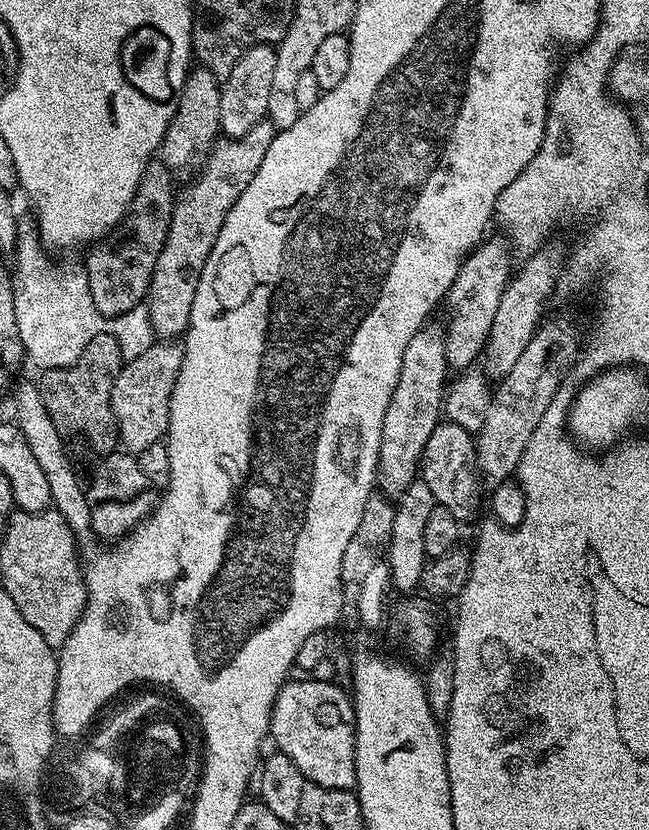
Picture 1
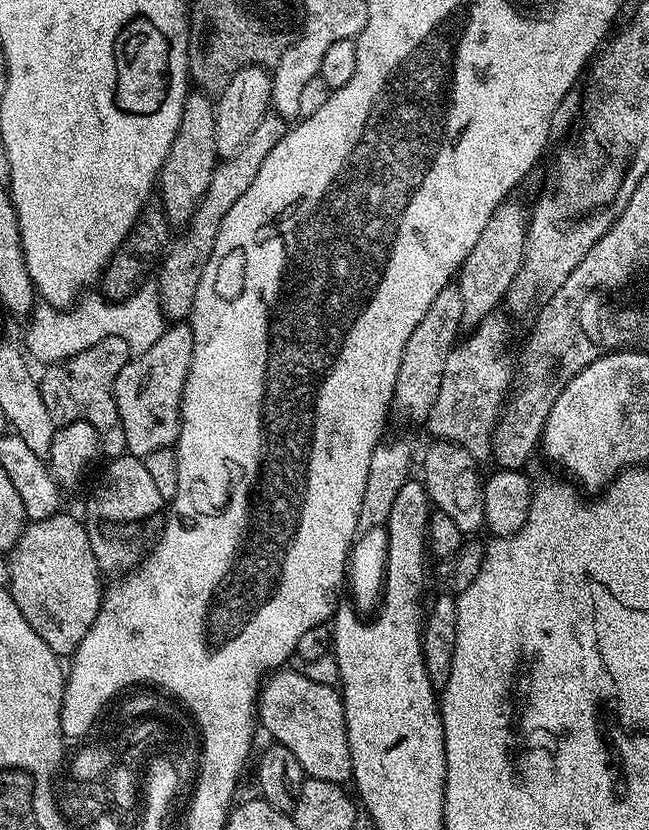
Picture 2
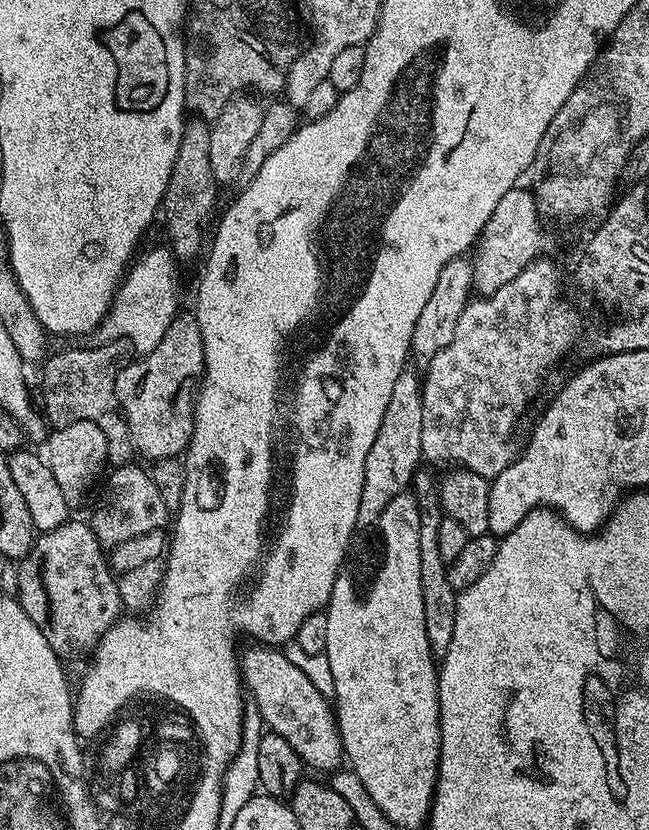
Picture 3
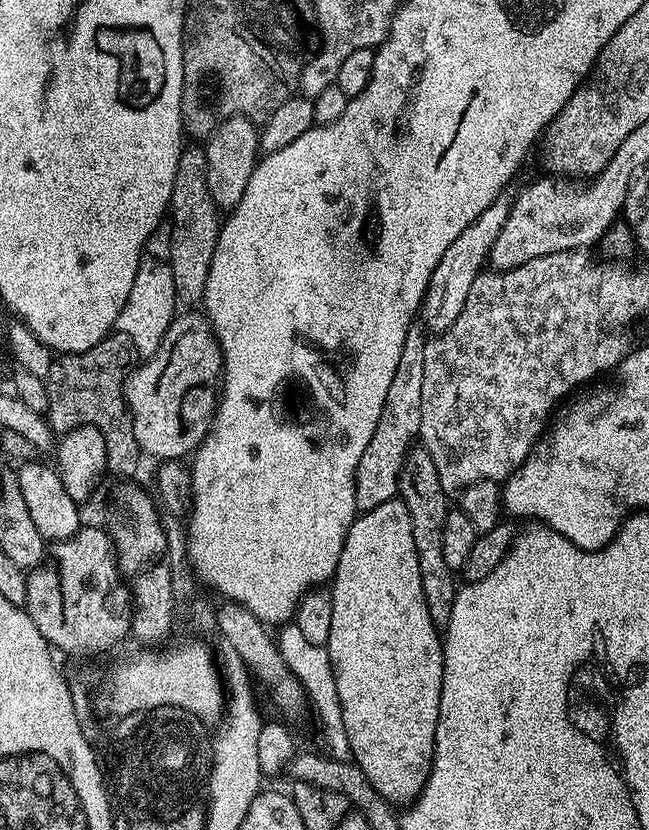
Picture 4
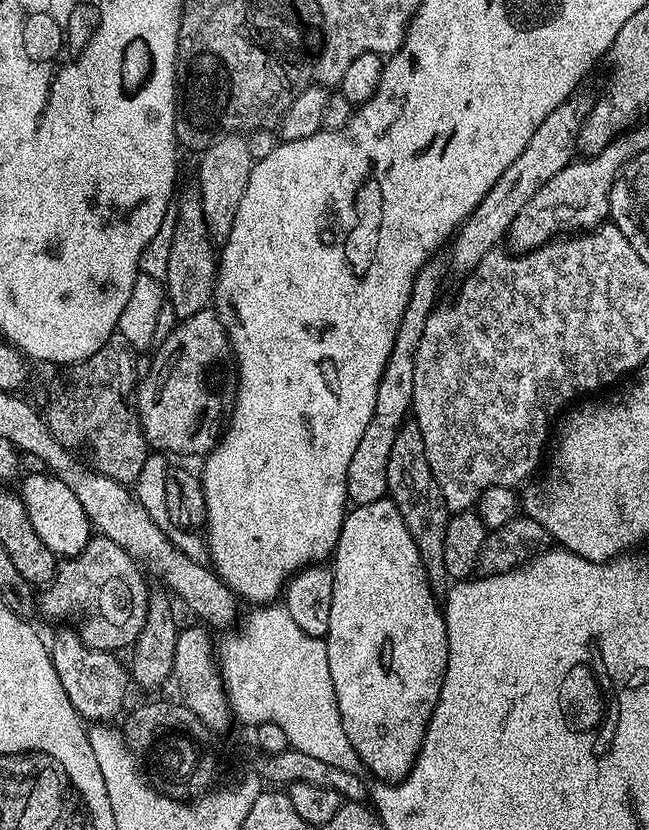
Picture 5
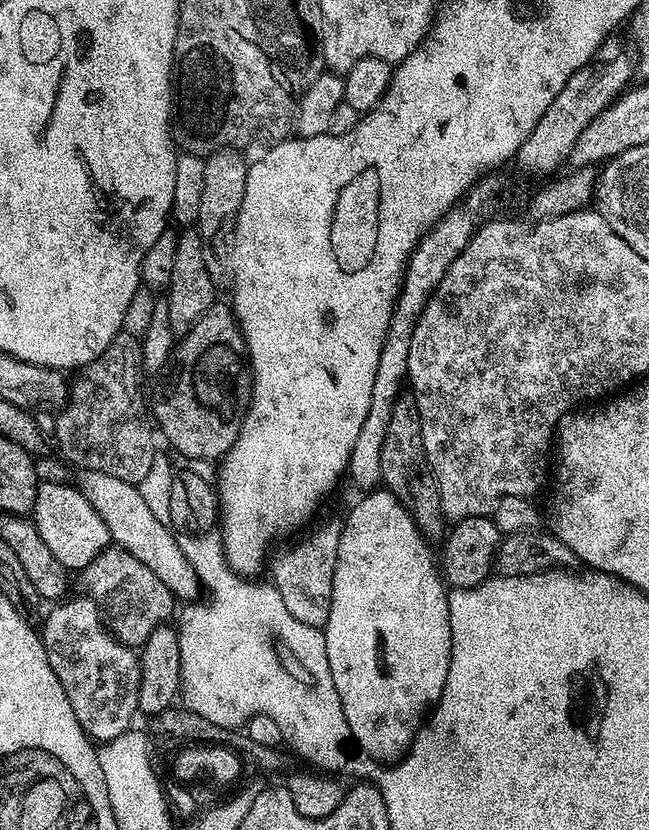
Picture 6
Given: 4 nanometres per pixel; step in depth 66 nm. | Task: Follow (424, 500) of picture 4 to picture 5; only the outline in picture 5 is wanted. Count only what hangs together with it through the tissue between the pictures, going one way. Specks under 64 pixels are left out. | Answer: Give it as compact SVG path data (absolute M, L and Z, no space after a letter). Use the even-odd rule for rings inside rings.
M405 419L403 426L396 432L394 446L390 446L390 462L386 462L386 482L387 499L398 506L398 516L406 522L406 530L410 530L414 546L418 546L428 585L437 598L443 597L450 587L445 557L446 526L450 513L442 498L442 490L430 470L430 462L426 458L426 442L422 442L422 430L416 425L415 419Z

